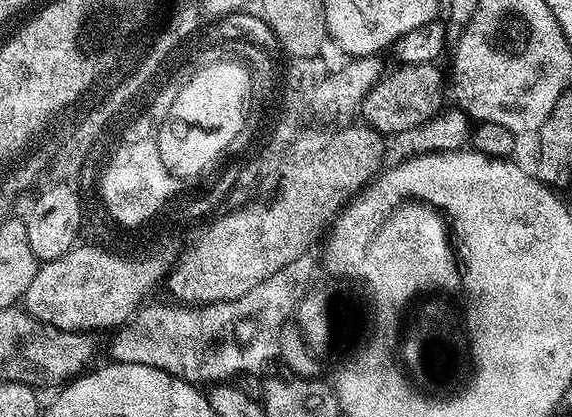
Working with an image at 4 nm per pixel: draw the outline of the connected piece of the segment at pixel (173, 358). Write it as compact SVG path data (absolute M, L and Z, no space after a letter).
M312 254L304 255L300 262L289 267L282 276L277 279L267 277L263 285L255 285L251 293L243 293L243 297L235 297L231 301L201 306L143 308L128 323L121 324L112 332L113 340L109 343L108 358L114 363L151 365L194 385L229 381L234 378L232 375L237 375L240 371L257 371L264 363L272 364L273 351L277 351L277 327L281 327L281 319L289 315L293 299L301 295L301 287L305 287L305 279L309 279L309 261L312 257Z

